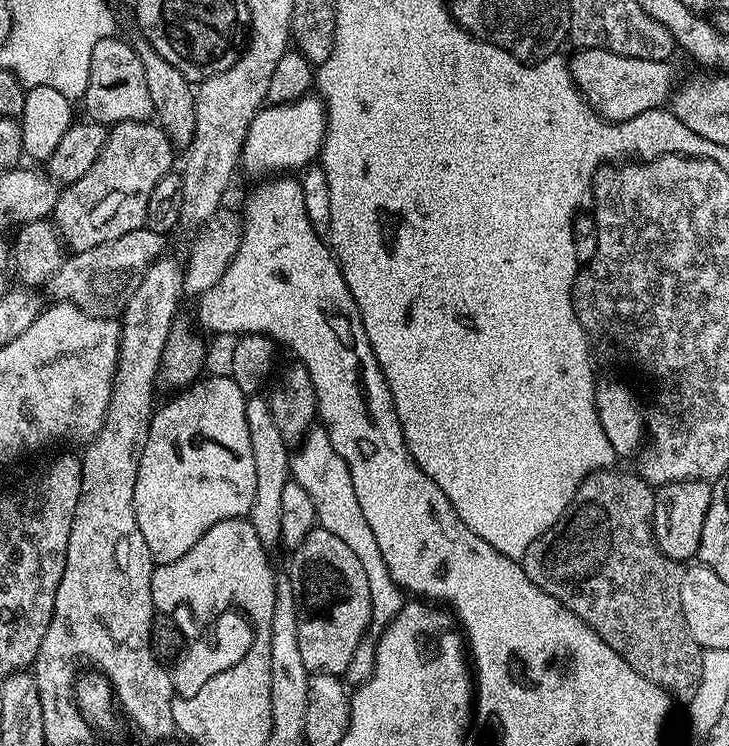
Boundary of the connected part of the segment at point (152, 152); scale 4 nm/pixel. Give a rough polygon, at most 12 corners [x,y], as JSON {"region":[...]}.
{"region":[[159,123],[111,125],[54,223],[77,253],[145,227],[173,171]]}

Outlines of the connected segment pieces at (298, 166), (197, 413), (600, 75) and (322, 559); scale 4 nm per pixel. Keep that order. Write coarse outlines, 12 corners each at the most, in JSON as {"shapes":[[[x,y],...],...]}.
{"shapes":[[[319,95],[268,104],[240,151],[254,176],[296,174],[324,147]],[[205,375],[157,407],[134,514],[169,564],[254,506],[246,395]],[[605,48],[571,57],[572,80],[604,120],[665,107],[676,72]],[[319,526],[286,569],[309,673],[343,677],[371,622],[369,583]]]}

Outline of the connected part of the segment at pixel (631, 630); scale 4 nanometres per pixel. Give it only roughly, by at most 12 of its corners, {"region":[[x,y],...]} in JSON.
{"region":[[591,472],[524,572],[687,706],[704,649],[653,485]]}

